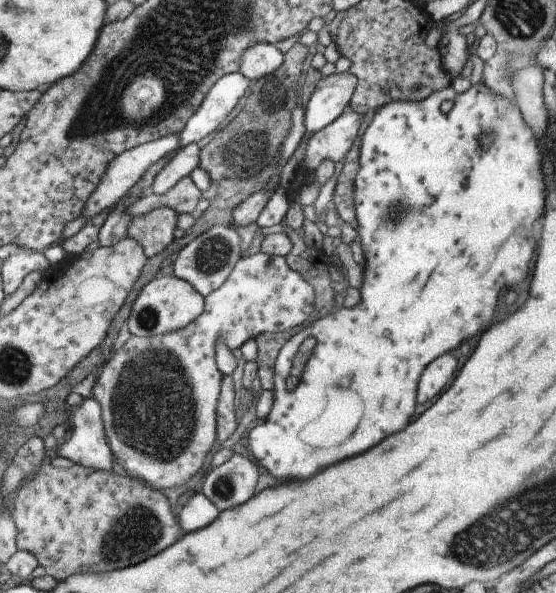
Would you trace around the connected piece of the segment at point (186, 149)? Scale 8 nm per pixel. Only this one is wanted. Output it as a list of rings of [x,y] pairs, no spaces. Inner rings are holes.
[[[197,143],[184,145],[174,159],[165,167],[165,169],[156,177],[152,192],[157,195],[168,193],[184,177],[191,176],[196,167],[201,163],[201,149]]]

